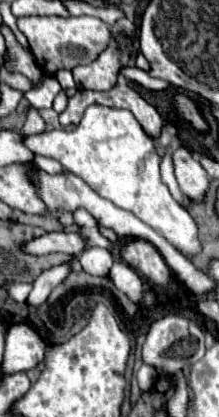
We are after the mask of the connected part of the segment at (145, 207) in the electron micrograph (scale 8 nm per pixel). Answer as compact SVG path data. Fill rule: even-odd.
M90 105L82 121L70 131L58 129L24 139L32 153L60 161L66 171L84 179L98 195L110 199L120 209L134 213L182 255L194 257L202 249L198 241L198 227L188 211L174 201L168 187L160 179L162 155L174 141L178 141L178 129L174 125L164 125L160 137L150 139L130 111L104 105Z

